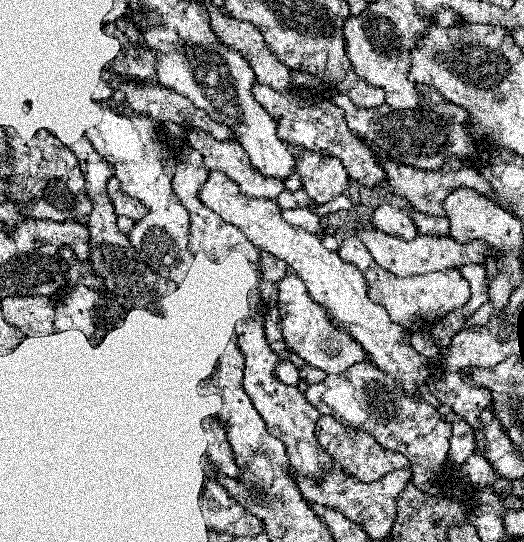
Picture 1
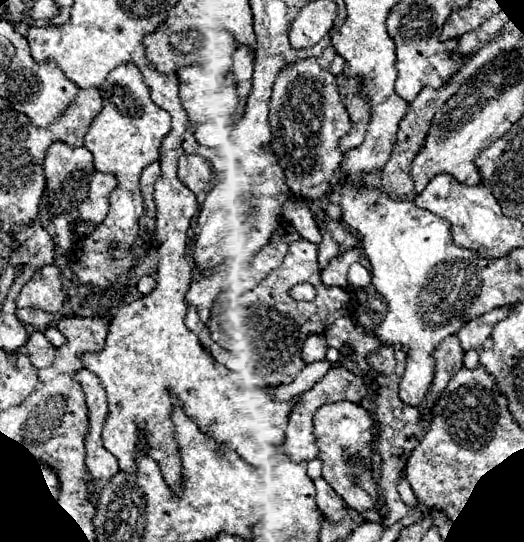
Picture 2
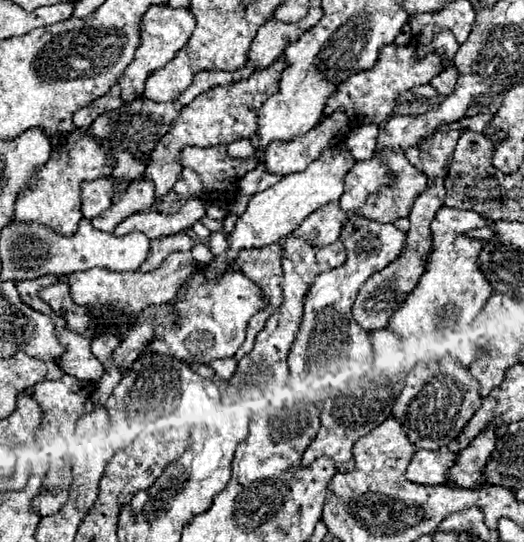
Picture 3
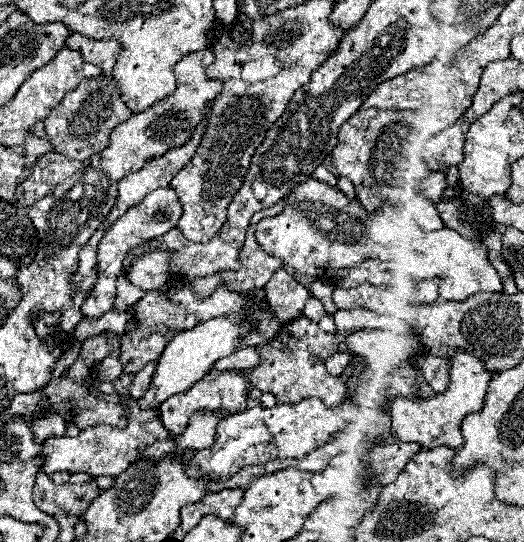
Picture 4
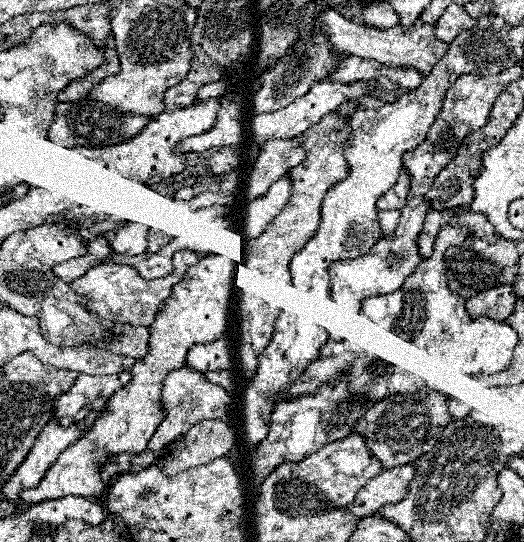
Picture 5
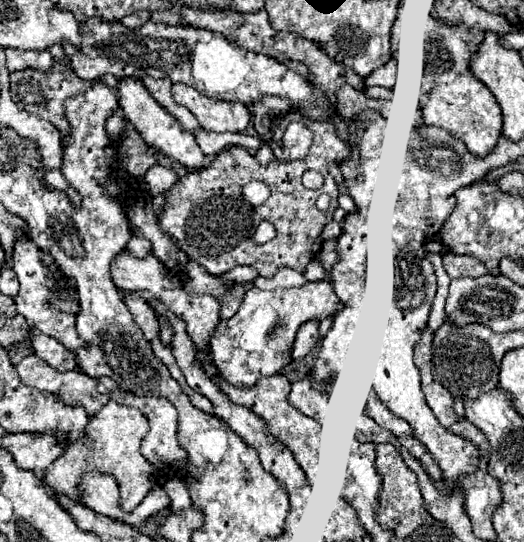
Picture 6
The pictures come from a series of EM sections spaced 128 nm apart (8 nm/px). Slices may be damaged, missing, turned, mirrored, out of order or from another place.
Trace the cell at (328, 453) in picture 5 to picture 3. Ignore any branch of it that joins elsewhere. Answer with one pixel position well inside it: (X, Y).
(374, 508)

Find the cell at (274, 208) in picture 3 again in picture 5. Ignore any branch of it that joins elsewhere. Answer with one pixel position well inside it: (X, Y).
(197, 314)

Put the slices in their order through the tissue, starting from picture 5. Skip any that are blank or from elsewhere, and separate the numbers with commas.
5, 1, 3, 4, 6, 2

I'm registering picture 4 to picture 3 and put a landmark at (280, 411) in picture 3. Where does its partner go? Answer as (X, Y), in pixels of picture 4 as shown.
(254, 119)

